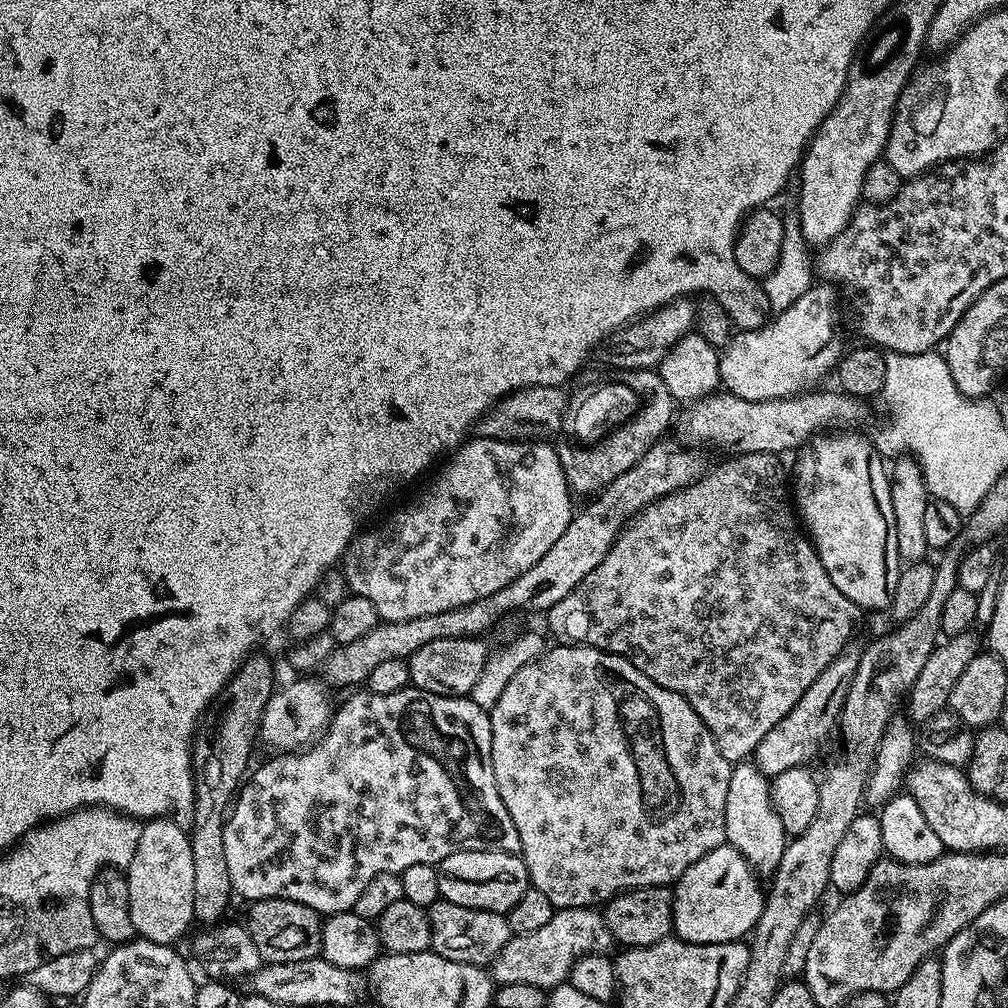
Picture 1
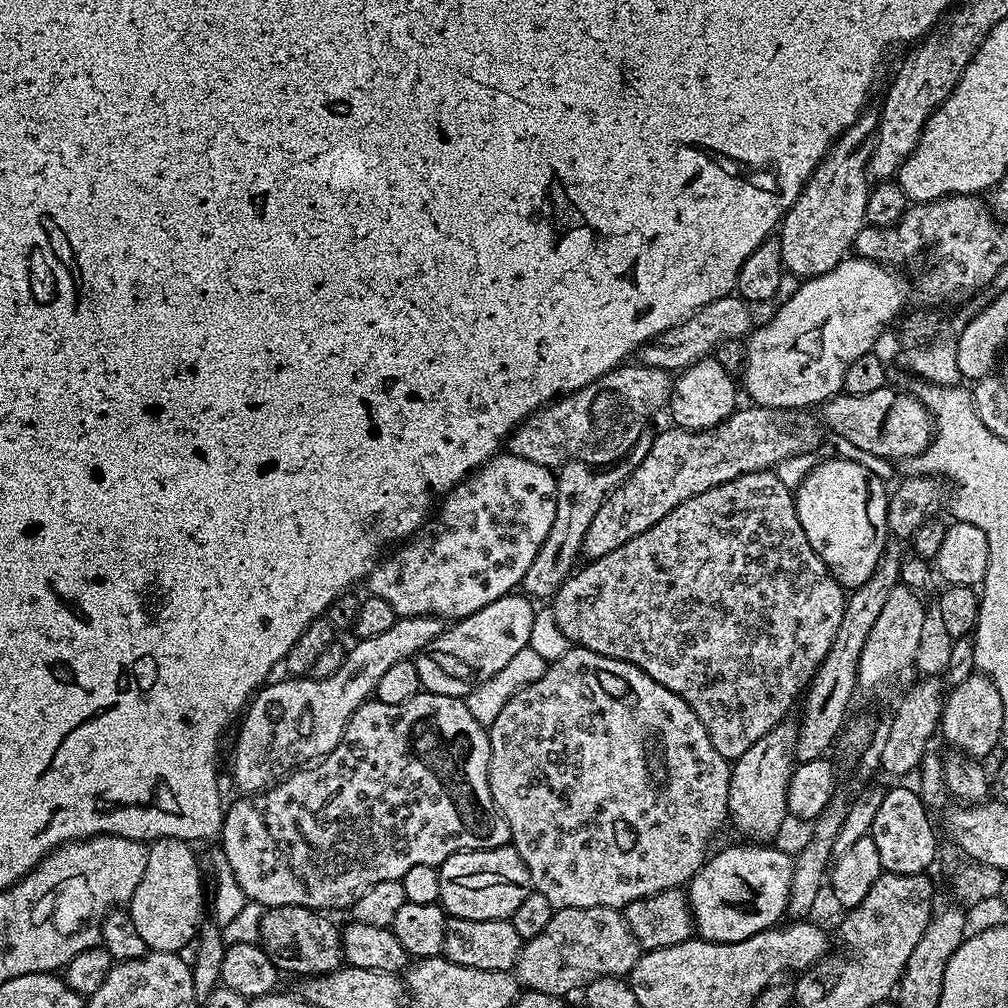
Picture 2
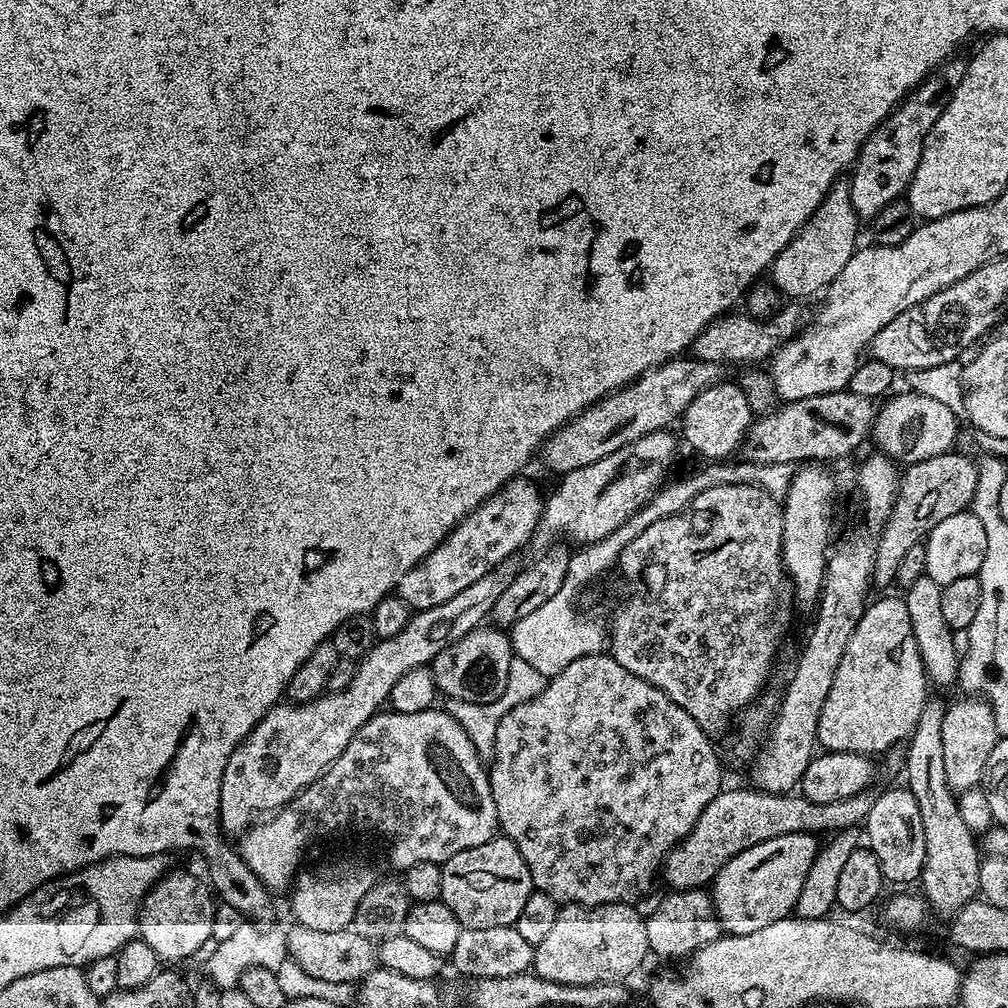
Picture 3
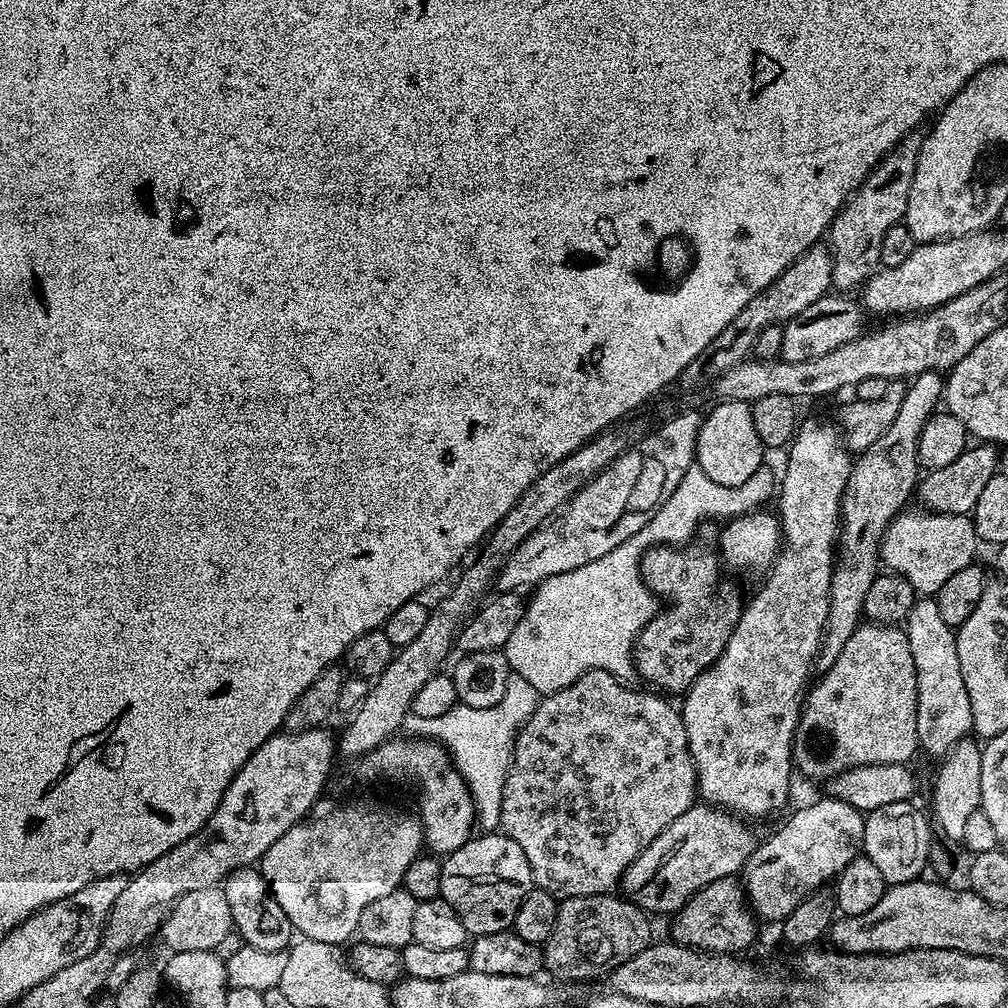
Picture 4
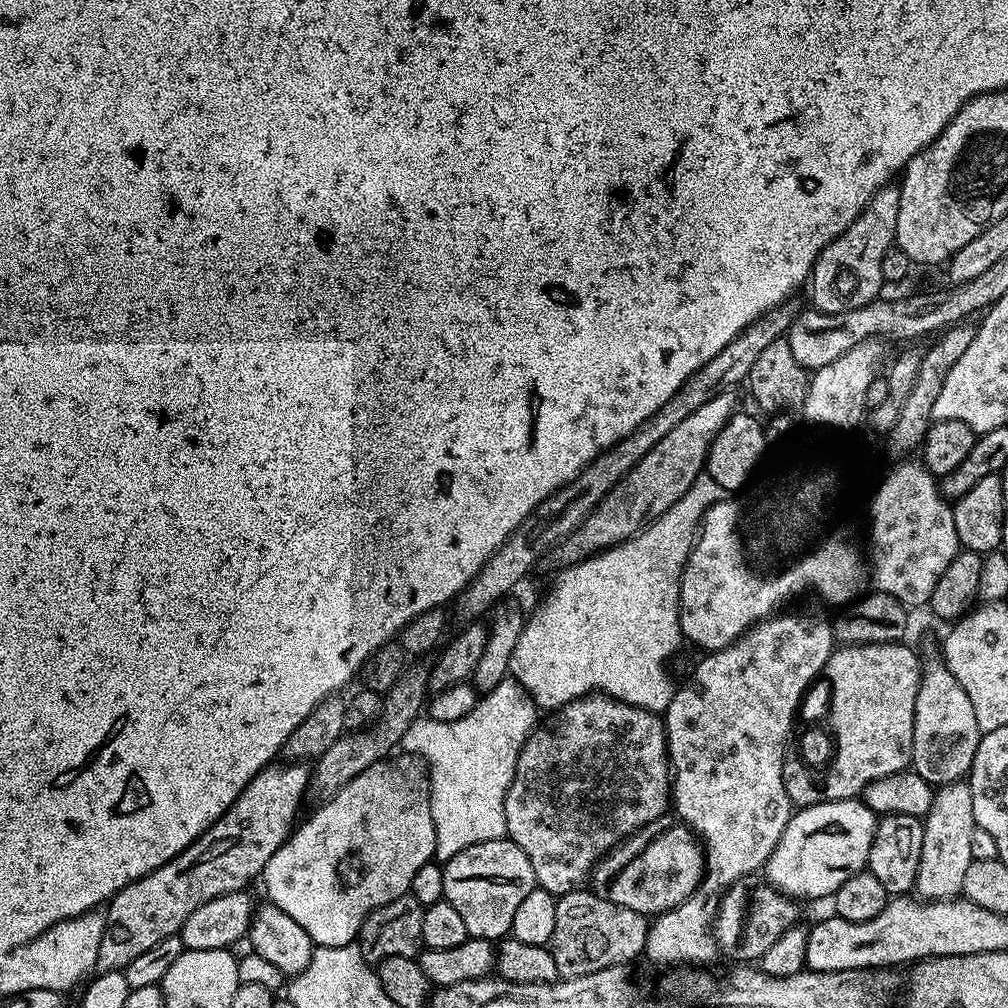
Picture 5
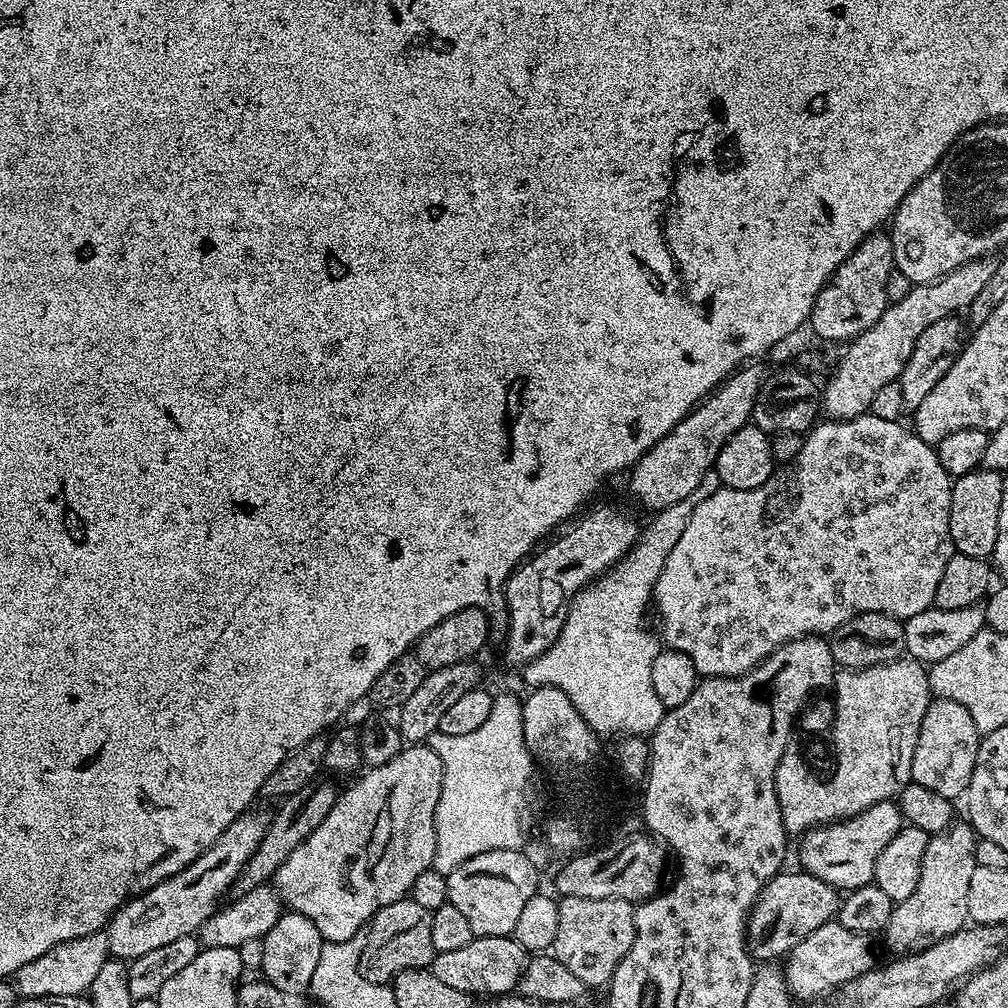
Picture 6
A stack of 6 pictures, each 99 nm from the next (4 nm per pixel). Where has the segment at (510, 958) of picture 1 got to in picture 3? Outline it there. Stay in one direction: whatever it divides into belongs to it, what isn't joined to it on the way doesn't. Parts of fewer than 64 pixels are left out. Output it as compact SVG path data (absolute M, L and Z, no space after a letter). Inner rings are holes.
M599 904L596 908L579 906L561 907L558 922L554 922L554 930L541 944L535 945L536 953L532 959L532 968L537 976L550 982L560 982L570 986L590 986L591 984L614 984L627 981L631 972L640 968L650 953L646 942L645 917L636 913L631 904Z

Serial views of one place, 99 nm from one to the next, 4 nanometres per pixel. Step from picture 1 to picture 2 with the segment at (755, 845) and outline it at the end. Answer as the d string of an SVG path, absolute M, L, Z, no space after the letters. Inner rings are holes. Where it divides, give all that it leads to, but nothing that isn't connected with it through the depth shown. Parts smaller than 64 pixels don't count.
M788 723L775 724L731 765L728 815L738 831L745 832L748 835L745 837L756 842L771 841L768 839L779 833L782 822L790 815L788 787L794 771L797 725Z

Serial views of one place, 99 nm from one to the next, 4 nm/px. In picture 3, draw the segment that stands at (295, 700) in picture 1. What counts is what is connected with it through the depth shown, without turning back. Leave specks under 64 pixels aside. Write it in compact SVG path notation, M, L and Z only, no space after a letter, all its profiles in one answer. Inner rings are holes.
M511 559L500 564L486 578L480 578L478 582L466 586L466 590L454 594L450 602L442 602L442 606L434 606L430 610L409 615L406 630L402 630L402 634L396 634L394 638L385 640L377 639L367 655L357 663L353 681L340 692L329 691L309 704L281 702L270 709L256 723L254 730L250 730L250 734L236 747L234 754L230 754L230 762L226 762L220 791L221 829L225 833L243 834L261 818L285 808L306 785L313 784L335 762L338 754L346 750L350 738L358 734L360 727L388 704L388 695L390 690L394 690L394 682L398 682L398 678L406 674L406 670L431 665L432 659L438 653L449 648L454 642L458 642L458 638L466 638L466 634L481 627L491 617L494 602L498 602L498 598L502 598L502 590L506 590L510 582L514 582L518 573L516 563L515 559Z

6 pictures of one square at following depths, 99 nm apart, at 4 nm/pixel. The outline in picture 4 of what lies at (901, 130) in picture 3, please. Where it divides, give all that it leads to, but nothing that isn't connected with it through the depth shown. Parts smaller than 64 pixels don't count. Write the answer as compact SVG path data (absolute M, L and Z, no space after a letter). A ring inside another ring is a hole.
M919 131L911 132L908 137L892 148L872 167L870 175L857 186L855 192L848 197L848 203L841 208L839 214L832 219L830 225L830 251L832 254L832 288L836 290L848 290L844 288L856 288L868 283L872 273L881 267L880 251L884 245L886 234L893 226L903 221L906 214L906 206L910 202L910 186L914 186L914 170L918 166L922 136Z

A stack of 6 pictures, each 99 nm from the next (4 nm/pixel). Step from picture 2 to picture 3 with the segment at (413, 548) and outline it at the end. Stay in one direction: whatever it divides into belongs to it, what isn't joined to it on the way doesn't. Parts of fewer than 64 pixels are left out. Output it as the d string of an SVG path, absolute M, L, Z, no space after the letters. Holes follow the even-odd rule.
M524 479L503 484L489 500L460 521L421 564L411 568L396 583L395 595L400 596L409 609L421 612L450 602L454 594L466 590L466 586L480 578L486 578L500 564L513 559L519 548L533 543L546 500L543 495L540 497L540 488L534 481Z

